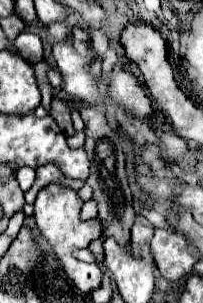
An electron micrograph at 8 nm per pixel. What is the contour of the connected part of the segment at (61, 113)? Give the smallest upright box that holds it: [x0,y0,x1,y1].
[49,97,76,137]

